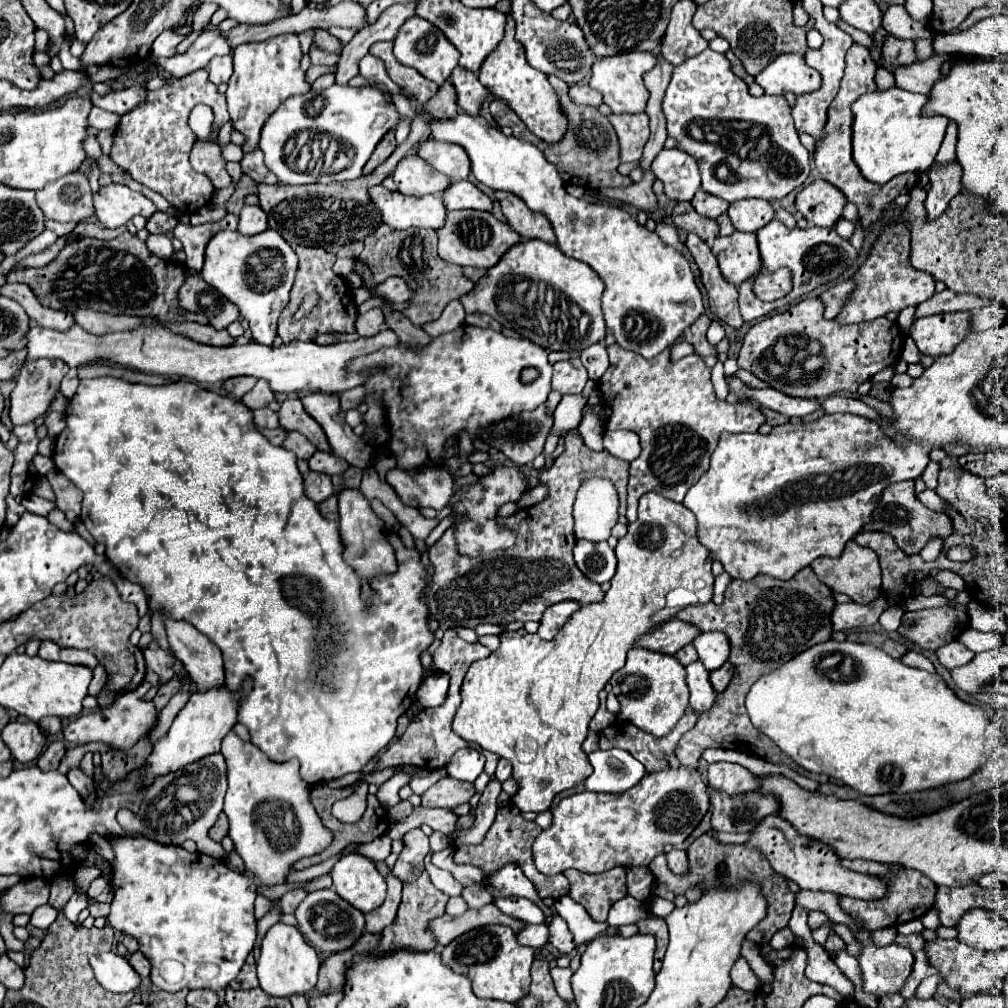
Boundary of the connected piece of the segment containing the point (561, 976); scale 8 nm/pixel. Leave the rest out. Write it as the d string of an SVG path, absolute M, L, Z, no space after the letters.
M554 967L550 973L552 973L552 979L554 979L554 985L556 985L558 995L560 995L562 999L566 999L566 1001L574 1001L574 993L572 993L572 987L570 987L572 969Z

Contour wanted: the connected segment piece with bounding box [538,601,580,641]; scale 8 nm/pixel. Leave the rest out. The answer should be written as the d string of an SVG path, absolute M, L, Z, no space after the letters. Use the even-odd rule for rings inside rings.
M562 601L562 603L556 603L556 605L550 605L540 621L540 629L538 629L538 635L546 641L554 639L556 633L564 627L564 623L572 617L574 611L578 611L580 605L576 601Z

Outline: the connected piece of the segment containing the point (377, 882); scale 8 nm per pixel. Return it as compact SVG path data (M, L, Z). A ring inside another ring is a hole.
M356 853L342 857L332 869L332 879L334 891L358 911L374 911L386 899L386 881L368 857Z

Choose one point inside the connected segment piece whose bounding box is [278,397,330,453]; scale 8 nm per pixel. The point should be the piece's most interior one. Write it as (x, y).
(292, 416)

